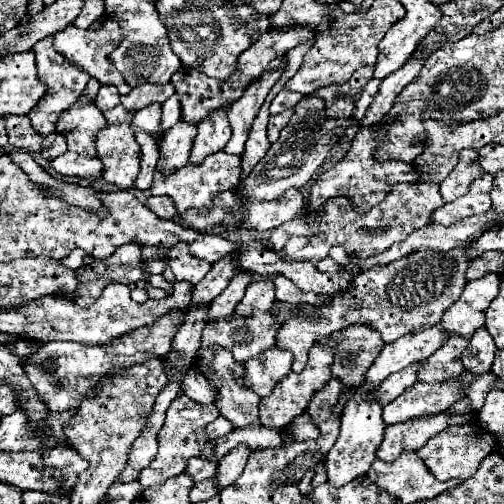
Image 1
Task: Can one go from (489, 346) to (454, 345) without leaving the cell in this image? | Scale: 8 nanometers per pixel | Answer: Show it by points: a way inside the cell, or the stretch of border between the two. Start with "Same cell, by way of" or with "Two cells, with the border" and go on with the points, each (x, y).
Two cells, with the border (465, 371), (465, 367), (461, 362), (461, 356), (463, 355), (463, 352), (467, 349), (470, 339)

